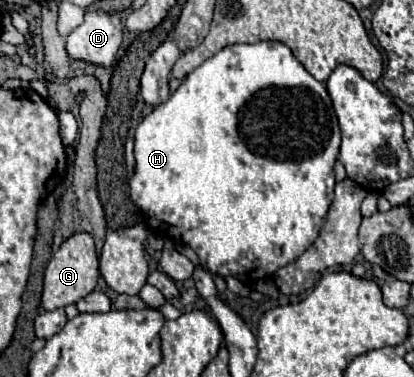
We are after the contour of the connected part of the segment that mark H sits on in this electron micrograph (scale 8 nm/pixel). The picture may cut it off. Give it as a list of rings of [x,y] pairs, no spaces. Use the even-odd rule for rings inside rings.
[[[267,40],[267,42],[255,42],[255,44],[233,44],[225,46],[215,56],[207,58],[199,68],[195,68],[181,86],[169,96],[167,102],[151,110],[143,118],[143,122],[135,130],[135,174],[129,178],[131,186],[131,200],[151,218],[151,228],[157,230],[159,236],[185,242],[191,246],[199,260],[219,276],[237,276],[241,282],[249,282],[255,278],[271,276],[279,268],[287,266],[289,262],[297,260],[317,238],[321,226],[325,224],[325,216],[329,212],[331,200],[333,200],[333,186],[335,186],[335,174],[333,164],[339,156],[339,142],[341,132],[337,124],[337,116],[331,104],[331,98],[327,94],[327,88],[323,82],[315,80],[303,64],[295,58],[289,46],[283,42]]]

